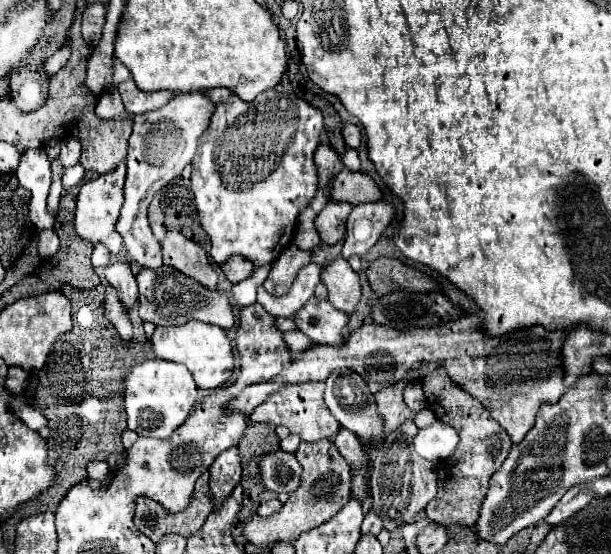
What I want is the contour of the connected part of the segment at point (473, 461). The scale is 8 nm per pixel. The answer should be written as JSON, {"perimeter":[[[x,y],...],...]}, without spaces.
{"perimeter":[[[435,368],[423,378],[423,390],[427,396],[427,406],[435,414],[435,418],[443,420],[445,424],[451,424],[459,436],[459,448],[455,456],[441,460],[437,464],[437,480],[439,480],[439,492],[437,496],[427,504],[425,512],[431,520],[439,520],[445,526],[453,522],[461,522],[465,526],[473,526],[479,520],[481,504],[489,490],[489,478],[493,472],[503,464],[507,458],[513,442],[509,434],[499,426],[497,420],[491,418],[491,414],[469,396],[461,386],[457,386],[445,372],[445,368]]]}

